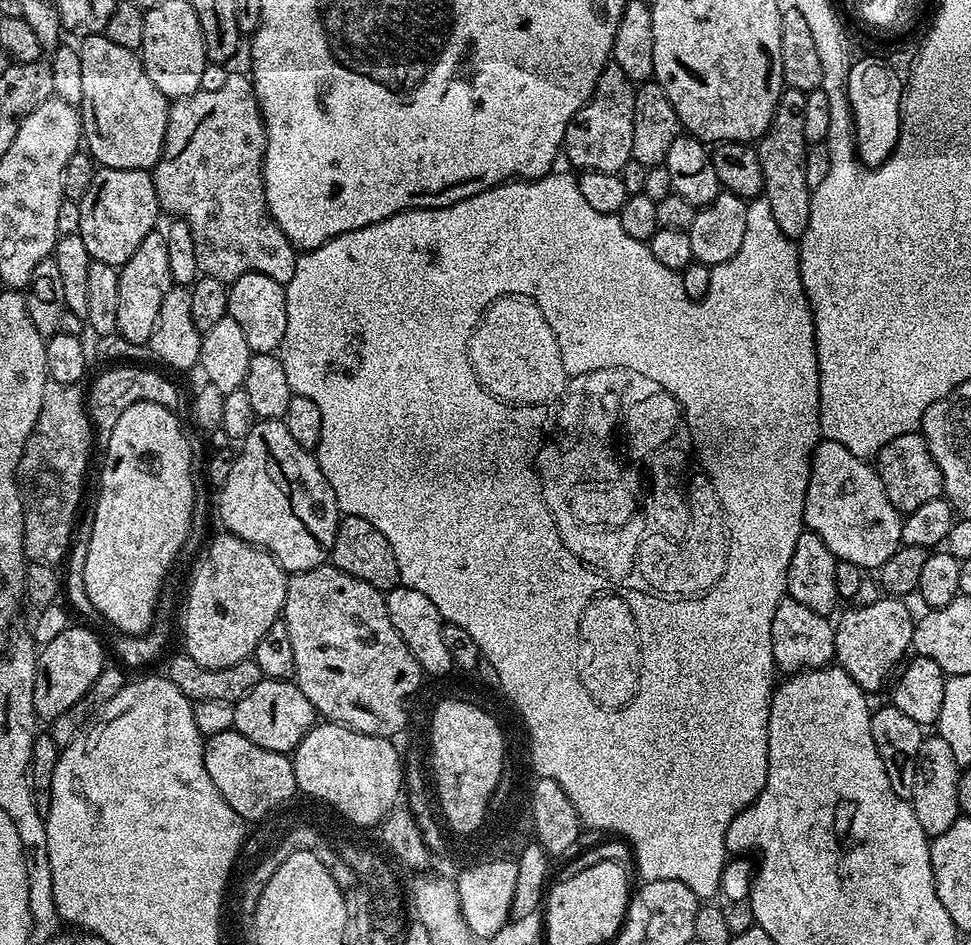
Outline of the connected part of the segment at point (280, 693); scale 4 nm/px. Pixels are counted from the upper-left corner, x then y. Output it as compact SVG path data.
M261 678L258 686L254 686L254 690L250 690L250 694L246 694L246 698L239 700L235 706L235 731L266 750L285 754L295 753L302 738L318 720L318 713L310 698L306 698L306 694L302 694L300 687L292 680Z

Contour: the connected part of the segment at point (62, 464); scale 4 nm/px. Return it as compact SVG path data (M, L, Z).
M49 379L36 429L26 442L16 471L21 502L24 504L25 554L34 564L59 565L59 560L61 563L70 551L74 529L78 524L76 511L80 508L80 495L84 492L84 475L88 472L88 455L92 452L92 436L94 437L92 422L88 418L86 396L80 390L77 385L59 384Z

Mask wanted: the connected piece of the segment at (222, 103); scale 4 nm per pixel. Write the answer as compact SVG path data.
M229 74L226 83L218 90L196 92L192 96L179 97L168 109L164 148L160 161L151 169L156 198L161 213L183 220L192 231L194 254L198 254L198 266L203 275L231 282L242 274L257 272L274 278L274 282L287 285L294 278L297 249L282 234L282 230L268 215L268 203L264 197L264 124L247 75Z

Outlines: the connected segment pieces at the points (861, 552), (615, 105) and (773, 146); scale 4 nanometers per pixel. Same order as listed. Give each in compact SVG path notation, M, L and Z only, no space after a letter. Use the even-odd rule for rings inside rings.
M821 439L812 449L808 470L808 485L804 491L804 524L833 552L837 560L854 562L861 570L878 570L886 558L902 547L900 535L904 525L902 514L888 498L871 463L858 459L846 446L833 440Z
M609 66L602 70L598 82L594 86L594 94L588 102L570 118L566 126L566 134L562 145L563 155L568 155L568 160L579 170L589 172L614 172L619 174L622 166L632 159L632 147L634 146L634 98L636 97L637 85L622 70L615 66Z
M785 87L776 103L774 118L758 141L764 179L763 199L767 200L770 214L774 214L774 222L778 222L782 234L793 238L800 237L806 230L812 201L811 191L806 186L806 154L810 145L802 130L802 113L805 110L805 93Z

